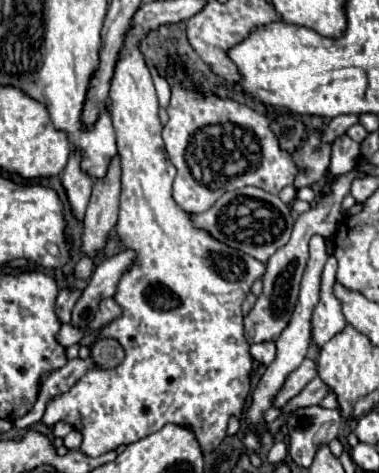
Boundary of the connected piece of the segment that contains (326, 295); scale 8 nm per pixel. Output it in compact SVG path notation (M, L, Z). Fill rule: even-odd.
M329 256L323 274L321 274L321 298L313 310L313 330L311 336L317 342L317 346L323 346L325 342L329 342L335 334L339 334L343 330L343 326L347 326L347 320L343 318L339 300L335 298L335 270L337 270L337 260L333 256Z

